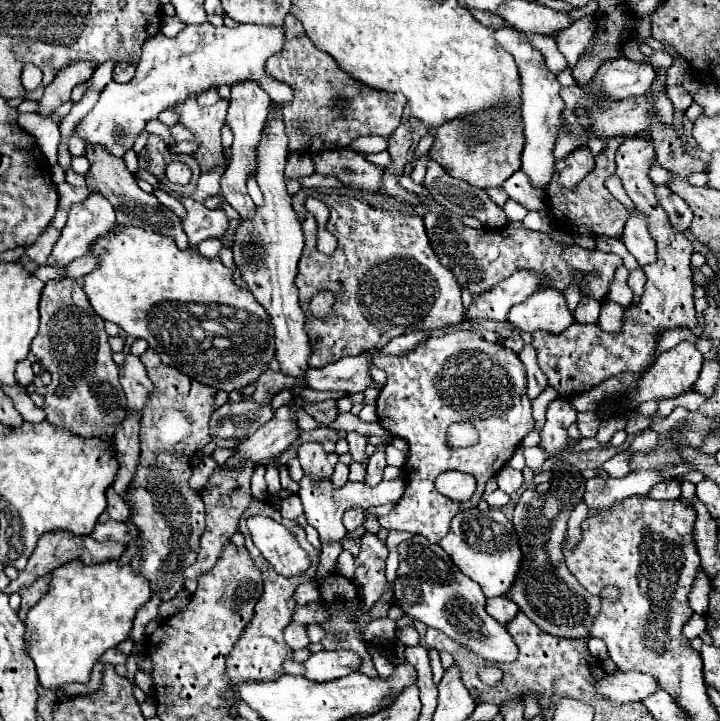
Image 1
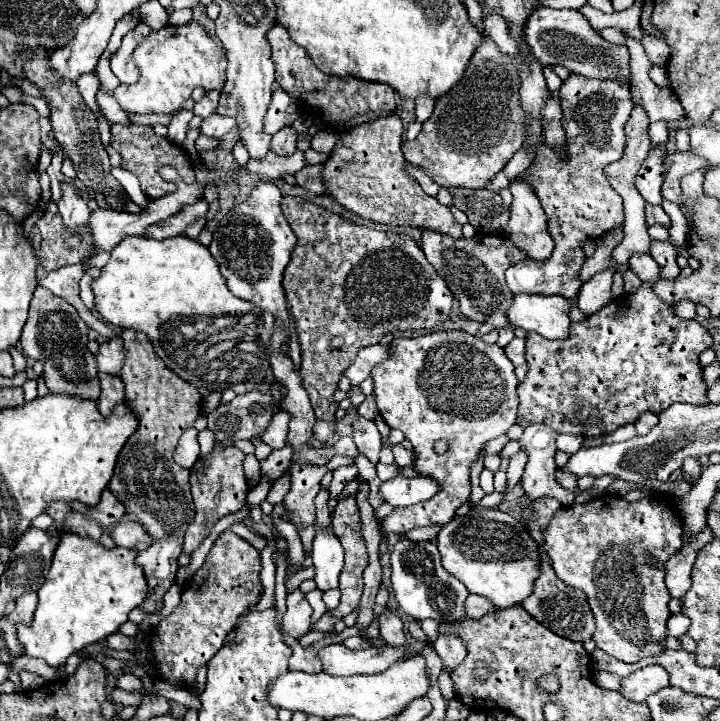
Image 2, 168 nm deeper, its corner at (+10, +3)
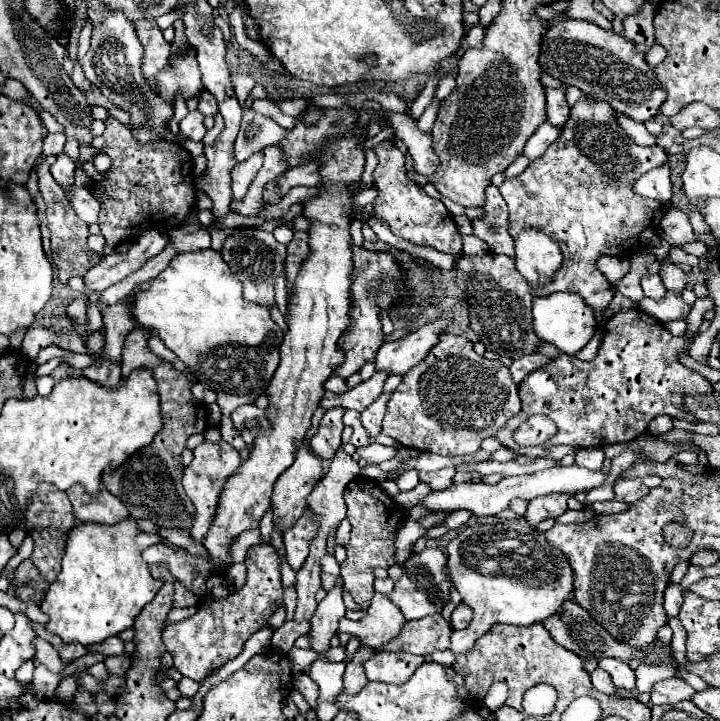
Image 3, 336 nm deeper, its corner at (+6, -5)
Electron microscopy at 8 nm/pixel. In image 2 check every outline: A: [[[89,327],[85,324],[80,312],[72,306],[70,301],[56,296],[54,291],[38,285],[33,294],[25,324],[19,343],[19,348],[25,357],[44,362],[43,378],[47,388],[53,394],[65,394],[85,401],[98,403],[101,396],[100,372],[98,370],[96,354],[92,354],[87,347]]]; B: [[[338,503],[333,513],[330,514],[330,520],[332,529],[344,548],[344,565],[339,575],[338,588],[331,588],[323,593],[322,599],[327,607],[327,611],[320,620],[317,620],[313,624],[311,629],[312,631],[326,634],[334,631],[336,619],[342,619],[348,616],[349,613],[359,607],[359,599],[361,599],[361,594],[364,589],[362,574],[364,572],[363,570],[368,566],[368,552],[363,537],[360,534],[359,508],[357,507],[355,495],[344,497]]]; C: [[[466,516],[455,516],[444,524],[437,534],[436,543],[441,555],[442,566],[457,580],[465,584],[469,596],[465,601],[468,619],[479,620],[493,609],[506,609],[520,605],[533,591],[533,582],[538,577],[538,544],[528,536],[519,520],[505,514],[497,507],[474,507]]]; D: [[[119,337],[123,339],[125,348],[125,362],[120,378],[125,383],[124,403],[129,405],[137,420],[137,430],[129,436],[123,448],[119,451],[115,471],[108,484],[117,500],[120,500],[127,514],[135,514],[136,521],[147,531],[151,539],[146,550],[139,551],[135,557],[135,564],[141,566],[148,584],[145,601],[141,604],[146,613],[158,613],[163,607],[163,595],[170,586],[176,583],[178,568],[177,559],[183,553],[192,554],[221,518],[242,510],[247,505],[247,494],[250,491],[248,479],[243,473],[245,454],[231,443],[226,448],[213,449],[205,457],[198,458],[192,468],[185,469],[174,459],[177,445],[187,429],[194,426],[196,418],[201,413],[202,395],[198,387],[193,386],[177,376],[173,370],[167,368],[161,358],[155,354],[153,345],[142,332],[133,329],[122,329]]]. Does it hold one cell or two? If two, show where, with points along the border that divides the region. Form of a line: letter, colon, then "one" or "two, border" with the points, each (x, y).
A: one
B: two, border (338, 586), (340, 591), (338, 604), (333, 609), (327, 610)
C: two, border (470, 594), (484, 595), (495, 608)
D: two, border (190, 469), (189, 489), (194, 515), (184, 532), (182, 551)

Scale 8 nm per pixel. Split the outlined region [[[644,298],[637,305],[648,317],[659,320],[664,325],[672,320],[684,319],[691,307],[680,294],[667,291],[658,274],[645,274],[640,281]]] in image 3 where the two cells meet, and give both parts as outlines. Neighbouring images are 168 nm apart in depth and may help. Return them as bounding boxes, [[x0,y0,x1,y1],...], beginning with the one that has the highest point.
[[640,274,668,300],[637,291,691,325]]

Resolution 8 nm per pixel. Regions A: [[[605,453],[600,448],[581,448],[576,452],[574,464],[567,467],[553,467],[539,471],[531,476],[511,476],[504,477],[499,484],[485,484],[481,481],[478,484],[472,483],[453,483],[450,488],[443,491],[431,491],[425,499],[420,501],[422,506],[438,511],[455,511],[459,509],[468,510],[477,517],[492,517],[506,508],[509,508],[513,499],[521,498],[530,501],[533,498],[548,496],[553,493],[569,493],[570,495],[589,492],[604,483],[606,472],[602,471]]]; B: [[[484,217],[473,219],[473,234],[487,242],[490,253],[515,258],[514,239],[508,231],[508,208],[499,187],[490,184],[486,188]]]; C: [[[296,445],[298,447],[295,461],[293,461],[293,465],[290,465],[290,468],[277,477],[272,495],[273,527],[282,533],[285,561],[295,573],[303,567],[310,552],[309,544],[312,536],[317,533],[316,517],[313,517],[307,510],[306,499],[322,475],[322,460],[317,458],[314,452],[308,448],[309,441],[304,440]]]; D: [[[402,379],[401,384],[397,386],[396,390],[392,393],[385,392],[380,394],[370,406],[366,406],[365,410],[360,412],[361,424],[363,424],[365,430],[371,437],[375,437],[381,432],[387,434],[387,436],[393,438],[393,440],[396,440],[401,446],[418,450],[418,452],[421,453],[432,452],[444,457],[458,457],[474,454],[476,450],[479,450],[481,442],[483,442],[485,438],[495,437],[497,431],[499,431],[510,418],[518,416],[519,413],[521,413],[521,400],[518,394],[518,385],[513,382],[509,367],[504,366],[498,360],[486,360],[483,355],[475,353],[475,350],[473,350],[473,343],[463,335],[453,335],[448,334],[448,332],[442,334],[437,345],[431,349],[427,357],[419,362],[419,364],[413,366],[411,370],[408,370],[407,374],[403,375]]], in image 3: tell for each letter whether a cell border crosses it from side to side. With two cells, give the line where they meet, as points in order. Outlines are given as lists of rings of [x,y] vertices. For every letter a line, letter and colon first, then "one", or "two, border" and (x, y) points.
A: two, border (574, 464), (590, 470), (601, 471)
B: one
C: two, border (306, 509), (295, 523), (282, 533)
D: two, border (392, 393), (386, 403), (384, 415), (380, 423), (381, 431)

